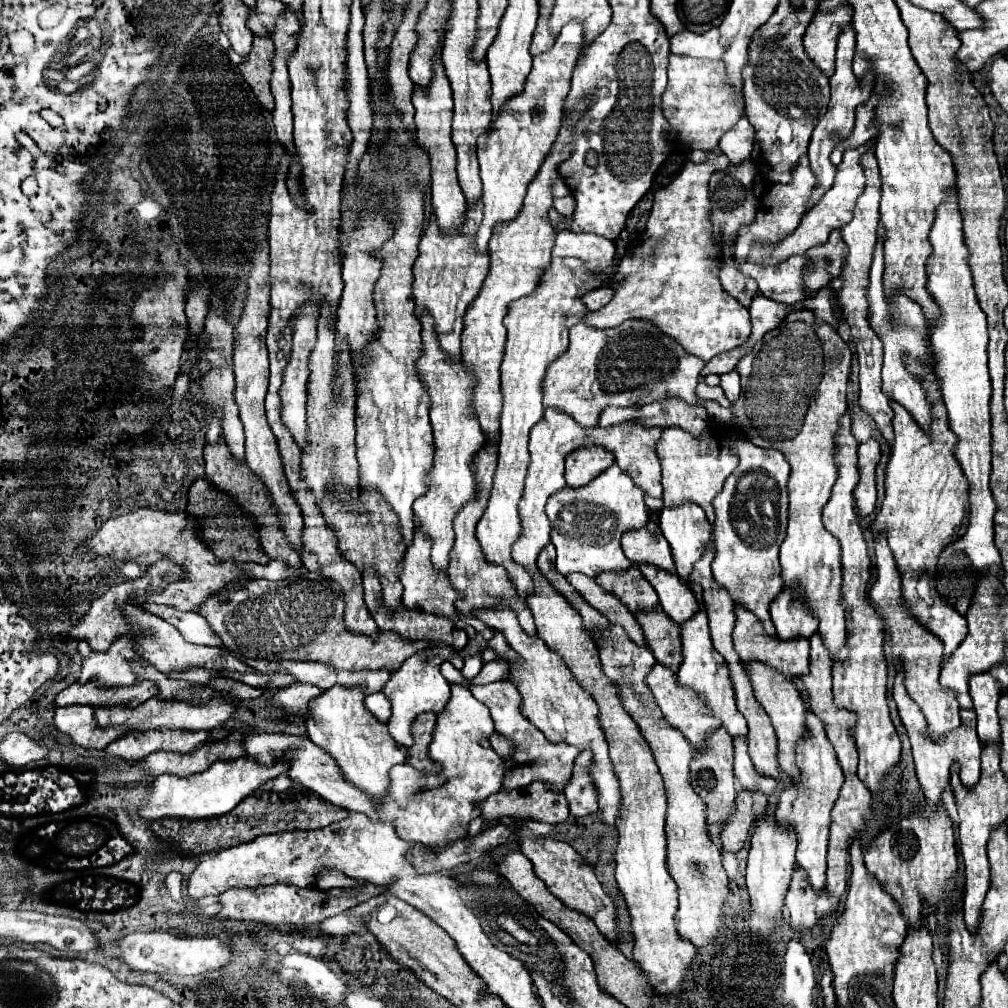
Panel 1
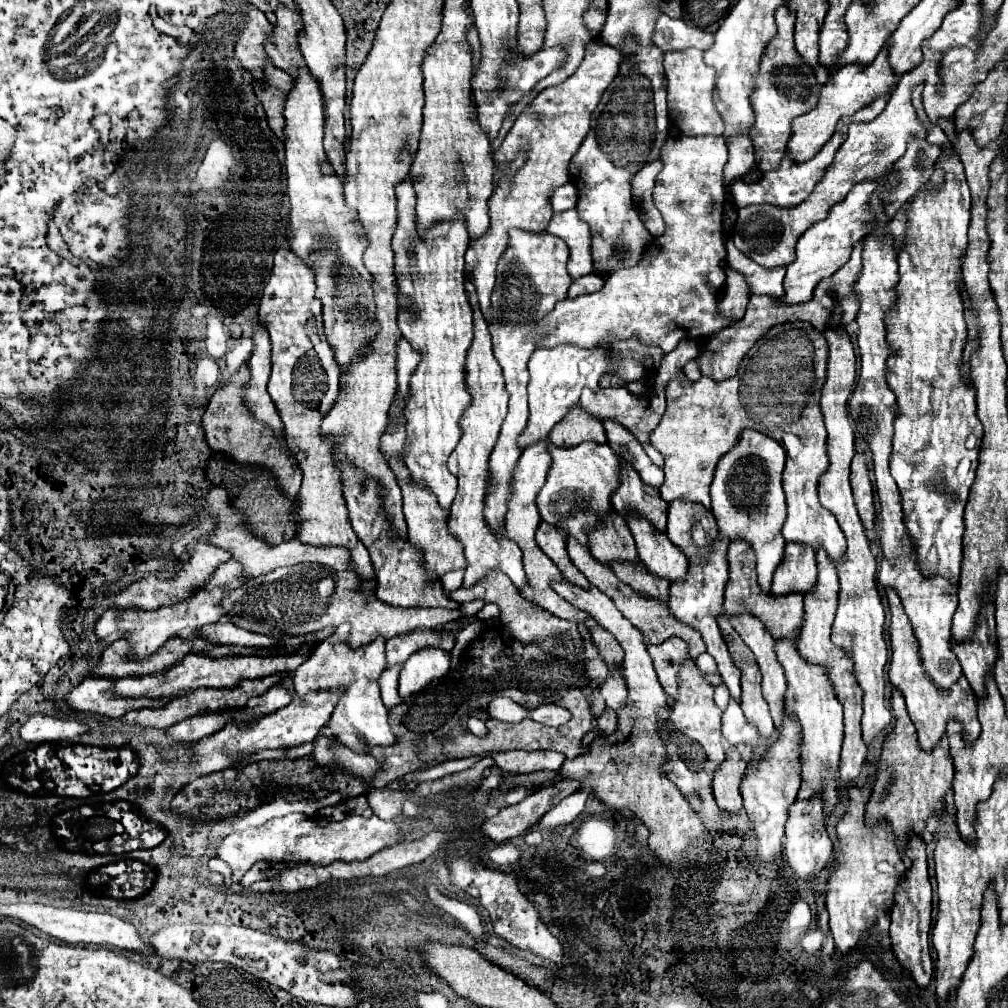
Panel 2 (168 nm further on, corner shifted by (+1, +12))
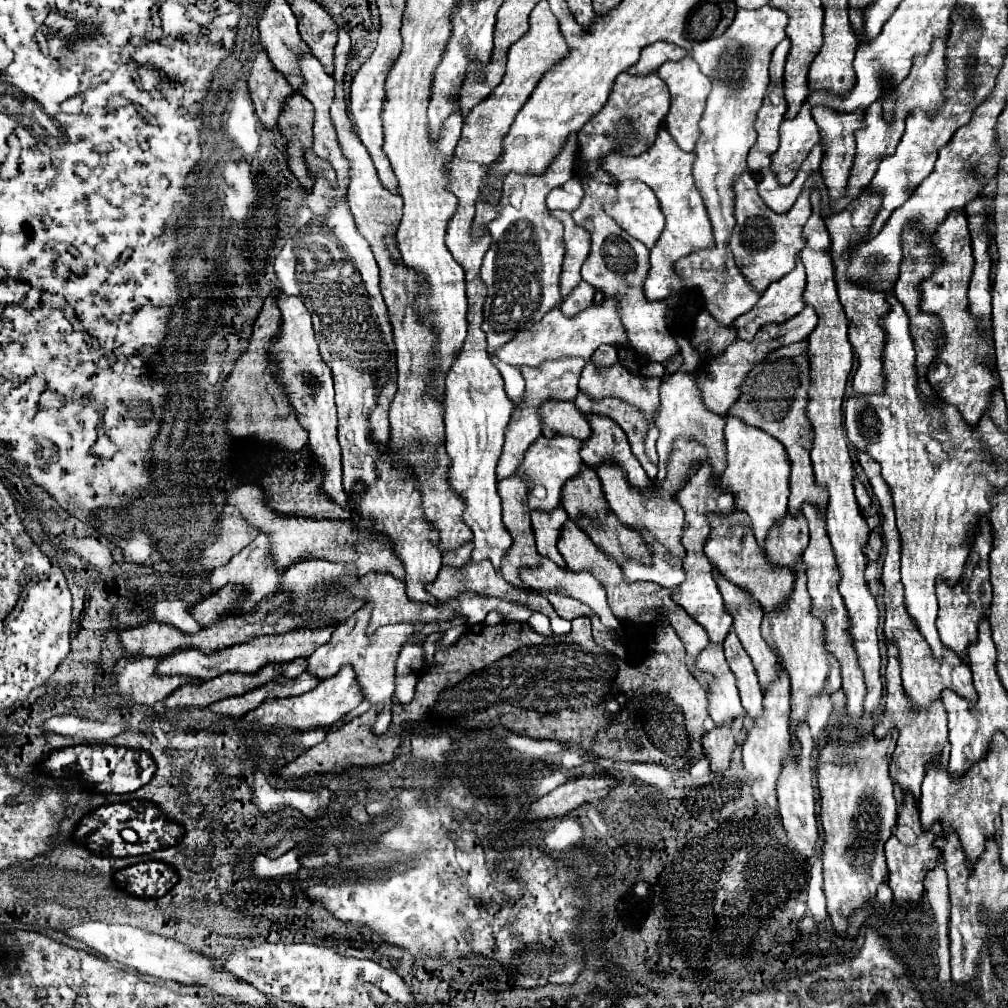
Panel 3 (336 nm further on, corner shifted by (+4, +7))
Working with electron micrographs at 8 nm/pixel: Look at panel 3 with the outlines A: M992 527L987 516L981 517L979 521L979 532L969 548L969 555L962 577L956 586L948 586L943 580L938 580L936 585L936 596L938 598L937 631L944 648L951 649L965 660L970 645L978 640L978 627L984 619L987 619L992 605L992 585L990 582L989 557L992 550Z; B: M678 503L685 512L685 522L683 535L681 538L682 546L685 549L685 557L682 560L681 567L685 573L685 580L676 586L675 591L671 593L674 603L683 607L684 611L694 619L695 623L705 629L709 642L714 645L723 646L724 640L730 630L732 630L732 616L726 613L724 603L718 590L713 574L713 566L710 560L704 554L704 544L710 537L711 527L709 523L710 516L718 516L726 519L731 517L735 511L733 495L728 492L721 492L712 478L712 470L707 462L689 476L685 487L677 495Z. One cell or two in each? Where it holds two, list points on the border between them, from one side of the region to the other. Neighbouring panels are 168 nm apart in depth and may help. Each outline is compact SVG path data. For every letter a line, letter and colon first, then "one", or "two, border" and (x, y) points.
A: one
B: one

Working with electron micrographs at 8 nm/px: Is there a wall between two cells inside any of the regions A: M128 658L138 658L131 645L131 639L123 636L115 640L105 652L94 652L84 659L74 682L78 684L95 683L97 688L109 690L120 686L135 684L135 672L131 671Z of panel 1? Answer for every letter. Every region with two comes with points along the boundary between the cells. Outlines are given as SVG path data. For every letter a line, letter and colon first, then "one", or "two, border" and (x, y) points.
A: one

